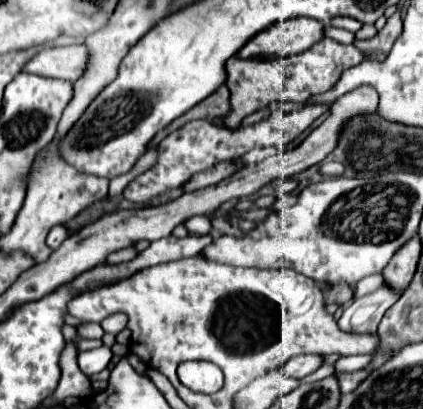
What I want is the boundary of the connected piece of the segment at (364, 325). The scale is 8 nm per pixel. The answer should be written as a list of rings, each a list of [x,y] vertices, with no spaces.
[[[384,283],[376,293],[368,293],[350,303],[338,319],[338,327],[348,333],[374,333],[380,319],[398,301],[398,297],[400,295]]]

